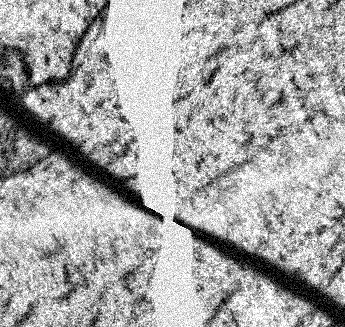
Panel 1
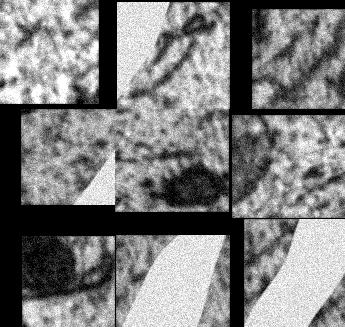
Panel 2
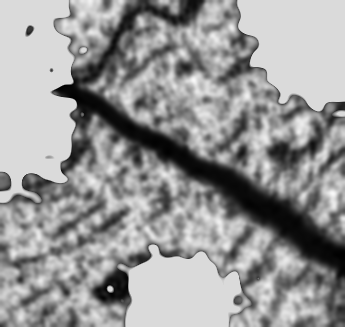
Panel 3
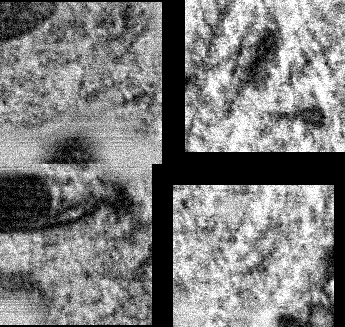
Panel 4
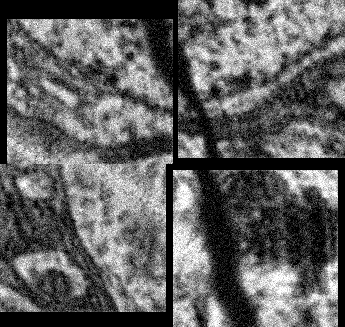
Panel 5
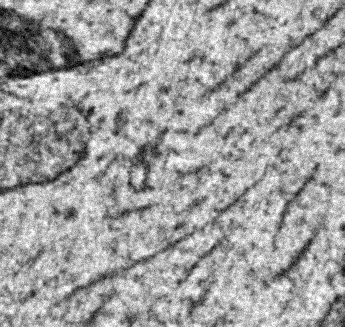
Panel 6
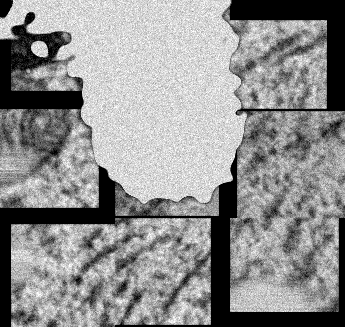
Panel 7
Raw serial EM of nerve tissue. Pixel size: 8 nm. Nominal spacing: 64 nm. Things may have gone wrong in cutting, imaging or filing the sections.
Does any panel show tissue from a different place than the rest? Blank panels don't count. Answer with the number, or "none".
5

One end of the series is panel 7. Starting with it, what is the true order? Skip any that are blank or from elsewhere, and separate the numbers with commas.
7, 1, 6, 3, 2, 4

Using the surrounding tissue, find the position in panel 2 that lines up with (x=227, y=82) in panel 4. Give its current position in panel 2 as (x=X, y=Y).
(x=325, y=96)

